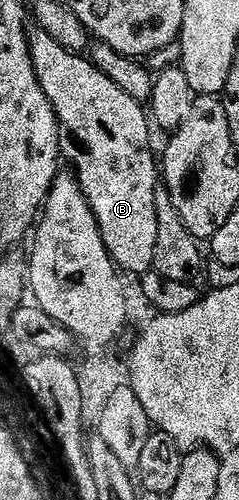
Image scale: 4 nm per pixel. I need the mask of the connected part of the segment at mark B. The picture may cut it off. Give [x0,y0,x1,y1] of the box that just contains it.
[29,28,160,276]

